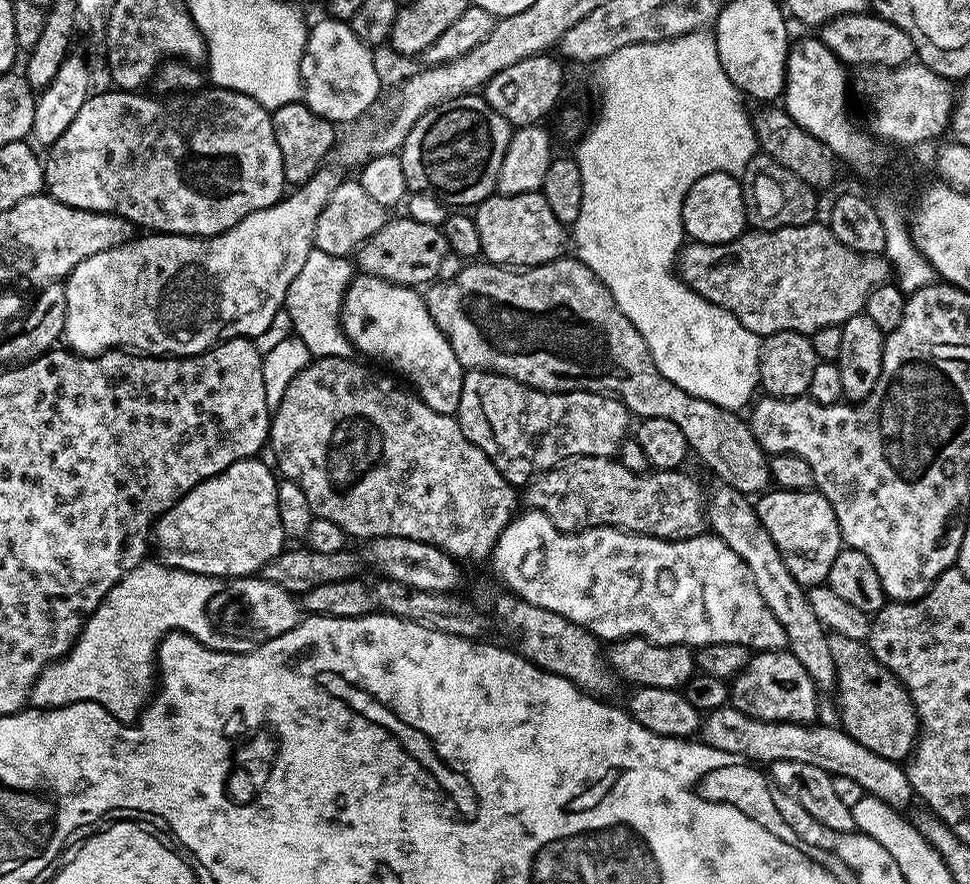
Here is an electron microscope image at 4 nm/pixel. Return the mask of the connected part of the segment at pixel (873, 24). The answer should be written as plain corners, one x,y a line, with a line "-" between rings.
867,11
852,12
849,16
836,16
828,20
819,25
818,38
846,66
860,64
864,68
900,68
913,63
916,56
916,47
906,30

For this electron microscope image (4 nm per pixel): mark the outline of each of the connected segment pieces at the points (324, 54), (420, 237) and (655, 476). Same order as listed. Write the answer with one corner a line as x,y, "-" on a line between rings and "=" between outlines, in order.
323,19
313,23
308,30
308,41
300,63
302,100
314,110
314,114
337,126
344,126
359,121
367,113
364,111
379,98
380,72
372,57
373,49
354,34
351,23
=
390,218
384,224
382,230
369,238
358,250
358,257
360,256
360,266
358,262
358,268
363,275
382,278
391,284
405,284
407,288
416,288
421,286
420,284
428,286
436,280
438,270
442,267
442,258
446,258
449,251
443,227
422,226
422,222
414,222
407,218
401,218
401,220
=
577,456
528,481
522,492
529,509
544,512
563,532
588,528
621,528
659,540
689,540
706,532
706,492
684,470
626,470
619,459

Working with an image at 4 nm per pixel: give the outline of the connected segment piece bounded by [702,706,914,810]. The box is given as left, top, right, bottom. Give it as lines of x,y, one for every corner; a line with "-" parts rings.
725,706
707,713
702,720
702,740
709,744
714,750
722,750
726,754
734,754
748,762
755,762
760,766
770,766
774,762
810,762
810,766
818,766
822,770
831,772
833,777
841,778
845,776
848,780
853,780
858,787
867,795
874,796
882,803
891,805
896,810
902,809
908,799
913,799
914,793
912,783
908,780
907,771
897,761
887,760
854,742
844,733
843,728
833,726
827,728
821,722
810,724
795,724
794,722
766,722
758,718
750,718
746,714
739,712
737,708

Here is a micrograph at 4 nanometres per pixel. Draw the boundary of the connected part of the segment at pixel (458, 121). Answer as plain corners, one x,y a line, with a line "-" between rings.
480,94
459,96
426,110
426,114
410,126
410,134
406,134
406,142
398,153
409,189
412,192
429,192
448,206
481,204
487,196
496,192
498,170
502,170
502,158
506,158
513,131
513,125
502,118
502,114
498,114
498,110
494,110

